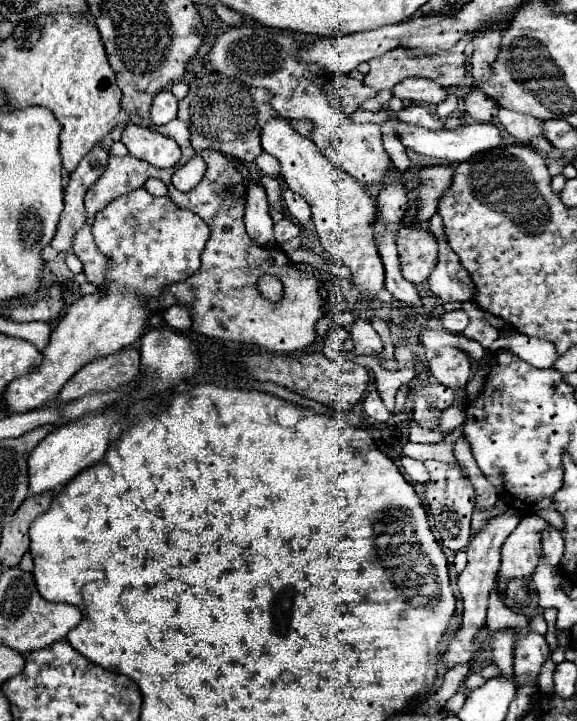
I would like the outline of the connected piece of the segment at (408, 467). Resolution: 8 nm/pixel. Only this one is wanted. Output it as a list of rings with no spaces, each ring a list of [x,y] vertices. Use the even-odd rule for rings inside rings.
[[[403,457],[401,459],[401,465],[403,465],[403,471],[405,471],[405,475],[407,475],[409,481],[421,483],[421,485],[425,485],[425,483],[431,481],[431,477],[429,477],[429,473],[427,473],[427,469],[425,469],[425,465],[421,461]]]

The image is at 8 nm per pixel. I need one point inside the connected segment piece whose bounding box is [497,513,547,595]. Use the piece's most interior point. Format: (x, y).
(520, 553)

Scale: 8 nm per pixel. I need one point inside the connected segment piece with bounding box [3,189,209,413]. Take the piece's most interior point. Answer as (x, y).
(152, 243)

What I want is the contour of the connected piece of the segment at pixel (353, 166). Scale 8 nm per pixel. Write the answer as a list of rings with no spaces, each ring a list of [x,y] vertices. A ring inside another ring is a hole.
[[[233,27],[217,37],[209,53],[209,59],[215,71],[227,73],[229,77],[239,77],[247,85],[269,89],[273,93],[271,103],[283,119],[311,119],[315,125],[311,141],[335,167],[343,169],[363,185],[383,183],[383,177],[391,169],[391,157],[383,147],[379,127],[373,123],[353,123],[349,115],[335,111],[329,105],[325,93],[321,91],[321,85],[325,83],[323,75],[329,75],[329,71],[317,65],[299,63],[295,59],[295,47],[297,41],[291,35],[283,35],[277,29]],[[329,139],[339,139],[339,143],[335,147],[325,147],[329,145]]]

